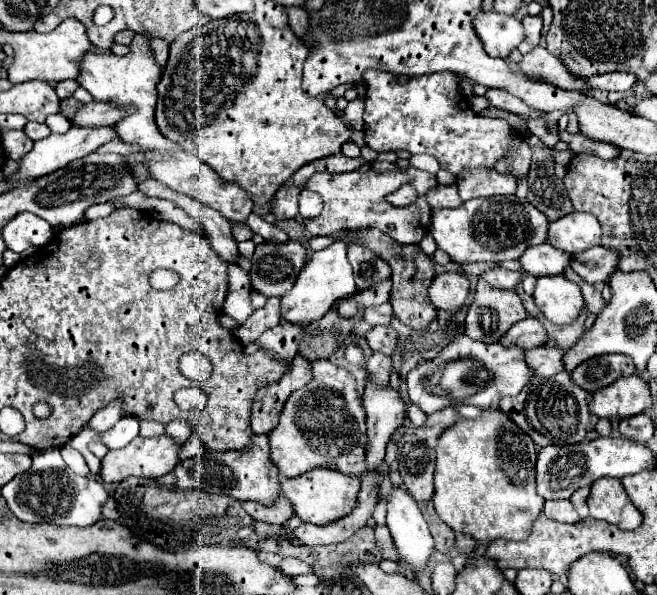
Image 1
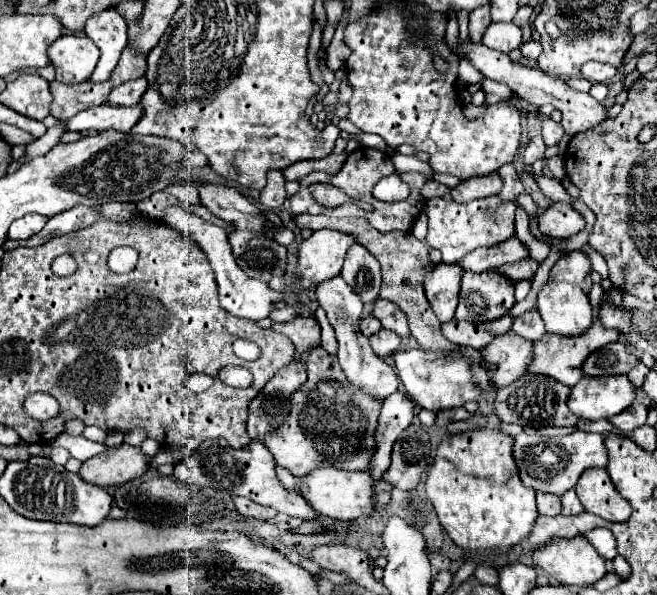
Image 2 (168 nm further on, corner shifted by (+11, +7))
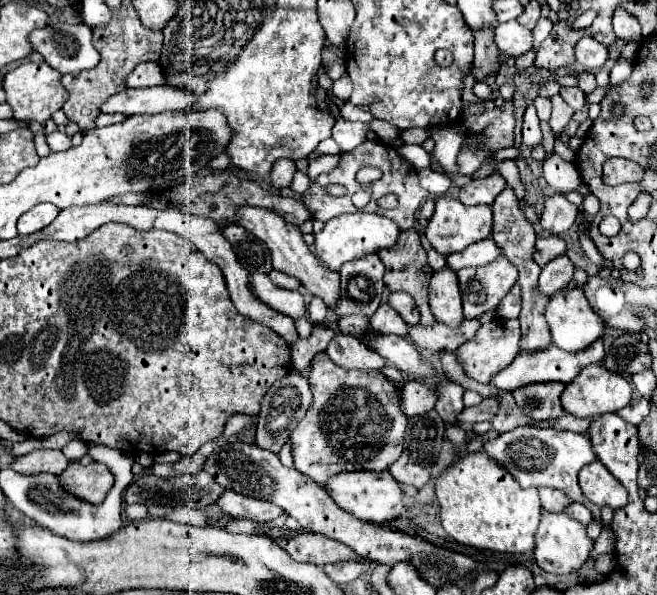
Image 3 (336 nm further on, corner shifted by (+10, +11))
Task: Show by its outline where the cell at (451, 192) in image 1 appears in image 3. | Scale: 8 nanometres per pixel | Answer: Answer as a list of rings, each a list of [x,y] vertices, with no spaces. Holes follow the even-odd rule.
[[[422,169],[418,171],[418,177],[420,177],[420,185],[434,197],[440,197],[444,195],[448,189],[450,189],[450,179],[442,173],[436,173],[432,169]]]

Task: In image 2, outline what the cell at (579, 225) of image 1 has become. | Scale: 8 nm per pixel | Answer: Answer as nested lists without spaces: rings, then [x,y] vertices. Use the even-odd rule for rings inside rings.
[[[553,203],[539,215],[539,231],[555,239],[569,239],[585,227],[585,219],[569,203]]]

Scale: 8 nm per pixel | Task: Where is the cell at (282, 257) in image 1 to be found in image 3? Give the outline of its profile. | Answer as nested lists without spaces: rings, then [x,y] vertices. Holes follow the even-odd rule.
[[[226,225],[222,229],[224,237],[230,241],[238,261],[242,267],[246,267],[248,273],[270,273],[272,271],[272,257],[270,249],[258,241],[252,233],[238,225]]]

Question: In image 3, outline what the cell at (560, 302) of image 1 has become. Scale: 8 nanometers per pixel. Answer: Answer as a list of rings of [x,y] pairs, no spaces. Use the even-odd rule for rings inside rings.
[[[570,289],[570,291],[558,291],[550,297],[546,305],[546,321],[552,333],[552,341],[570,353],[582,351],[588,345],[592,345],[598,337],[604,337],[606,325],[602,325],[602,319],[590,309],[590,303],[586,301],[586,295],[582,289]]]

